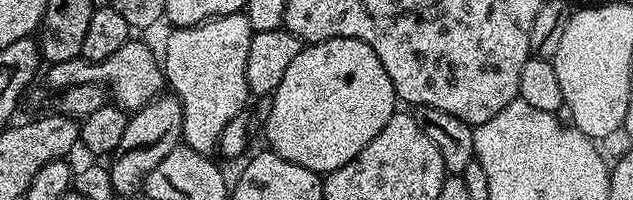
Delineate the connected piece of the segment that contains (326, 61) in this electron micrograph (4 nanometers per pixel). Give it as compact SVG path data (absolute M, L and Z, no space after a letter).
M330 38L324 42L312 42L304 45L297 60L293 60L293 64L289 64L285 76L281 76L281 84L275 89L272 112L265 125L266 145L274 150L277 156L281 156L293 164L301 164L301 168L309 168L314 174L326 176L337 168L349 164L349 160L353 160L353 156L357 156L357 152L361 152L361 148L365 148L365 144L369 144L369 140L373 140L373 136L377 136L377 132L381 132L381 128L385 128L385 124L389 124L389 120L396 113L397 99L393 84L389 80L389 72L385 72L385 64L381 64L381 60L377 60L377 52L373 52L373 48L369 48L369 44L356 38Z

